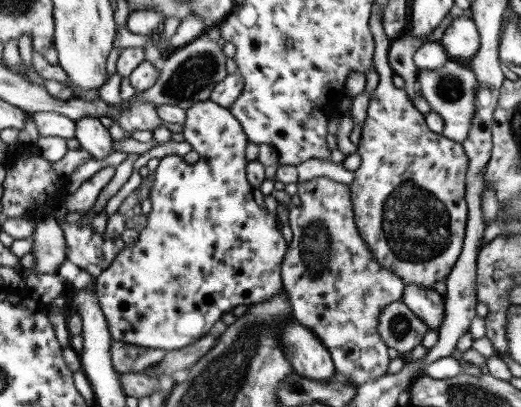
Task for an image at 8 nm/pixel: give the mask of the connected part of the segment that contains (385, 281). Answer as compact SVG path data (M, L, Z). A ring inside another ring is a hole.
M318 176L295 182L299 206L288 208L292 232L280 265L282 288L289 298L291 315L317 335L329 351L334 370L357 386L385 375L389 356L377 333L381 308L399 301L403 281L374 260L352 221L349 185Z

